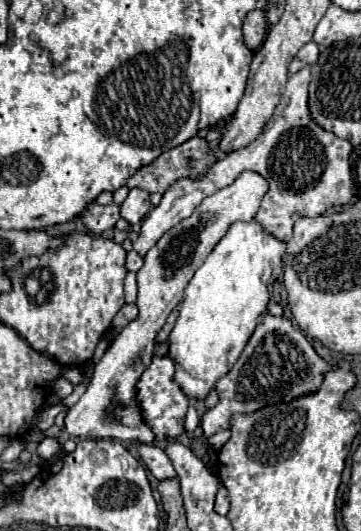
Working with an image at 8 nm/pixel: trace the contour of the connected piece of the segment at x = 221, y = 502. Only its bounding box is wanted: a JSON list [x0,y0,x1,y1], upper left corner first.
[214,485,230,515]

